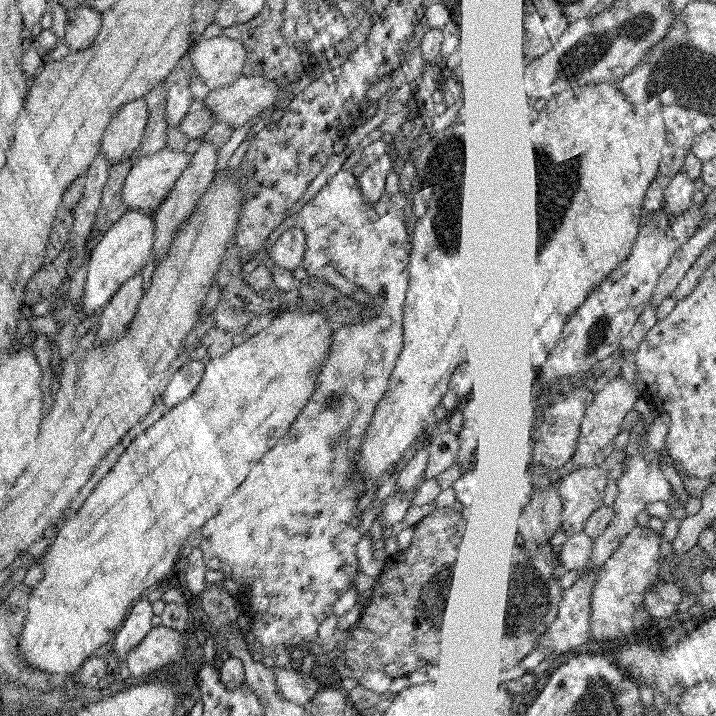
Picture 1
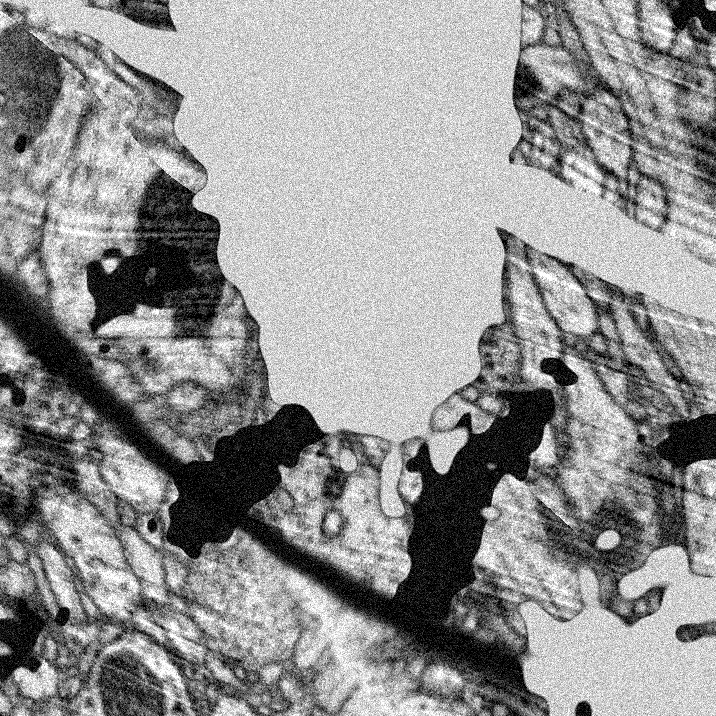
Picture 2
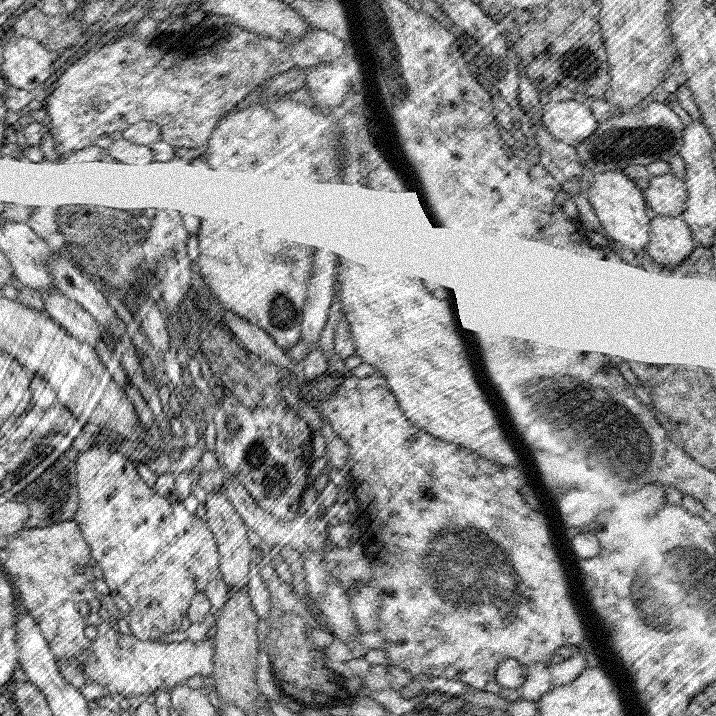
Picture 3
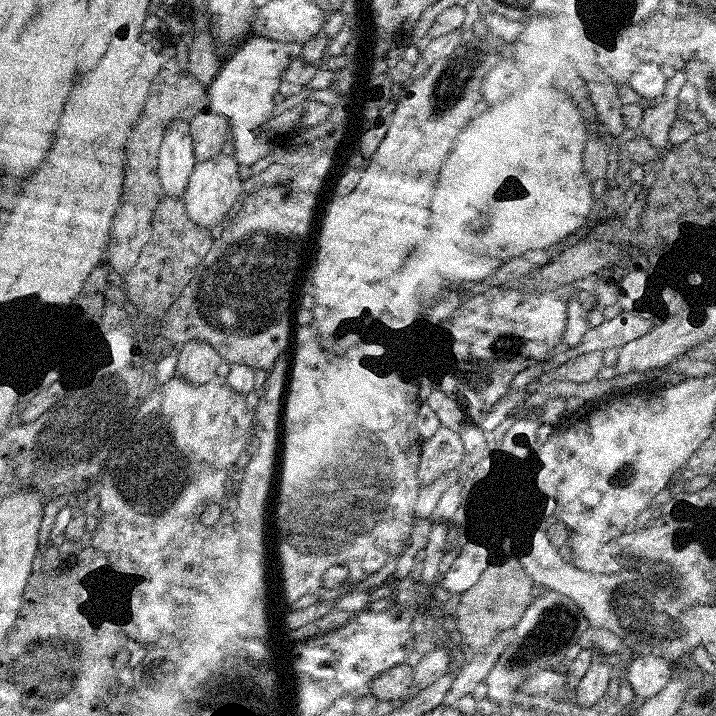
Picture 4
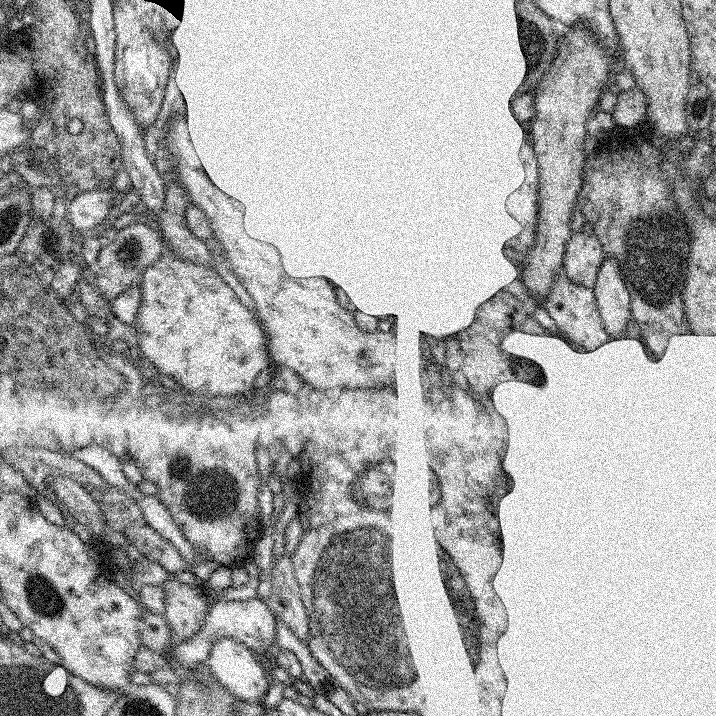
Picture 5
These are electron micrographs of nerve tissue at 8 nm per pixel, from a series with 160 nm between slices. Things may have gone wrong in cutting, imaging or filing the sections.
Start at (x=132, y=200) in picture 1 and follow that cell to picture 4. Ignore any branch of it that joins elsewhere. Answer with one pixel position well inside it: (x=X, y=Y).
(x=214, y=186)

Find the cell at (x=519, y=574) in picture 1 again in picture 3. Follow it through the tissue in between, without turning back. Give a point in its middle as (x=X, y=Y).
(x=301, y=679)

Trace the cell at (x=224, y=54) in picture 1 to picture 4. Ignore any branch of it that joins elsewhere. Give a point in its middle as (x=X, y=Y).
(x=292, y=19)

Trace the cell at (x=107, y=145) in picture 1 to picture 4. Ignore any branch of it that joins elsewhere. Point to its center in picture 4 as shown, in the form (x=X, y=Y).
(x=208, y=132)

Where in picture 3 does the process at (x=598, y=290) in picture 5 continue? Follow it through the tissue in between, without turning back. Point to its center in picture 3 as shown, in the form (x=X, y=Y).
(x=701, y=214)

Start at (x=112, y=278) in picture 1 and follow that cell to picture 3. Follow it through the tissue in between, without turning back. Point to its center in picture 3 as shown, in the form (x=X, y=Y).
(x=618, y=201)

